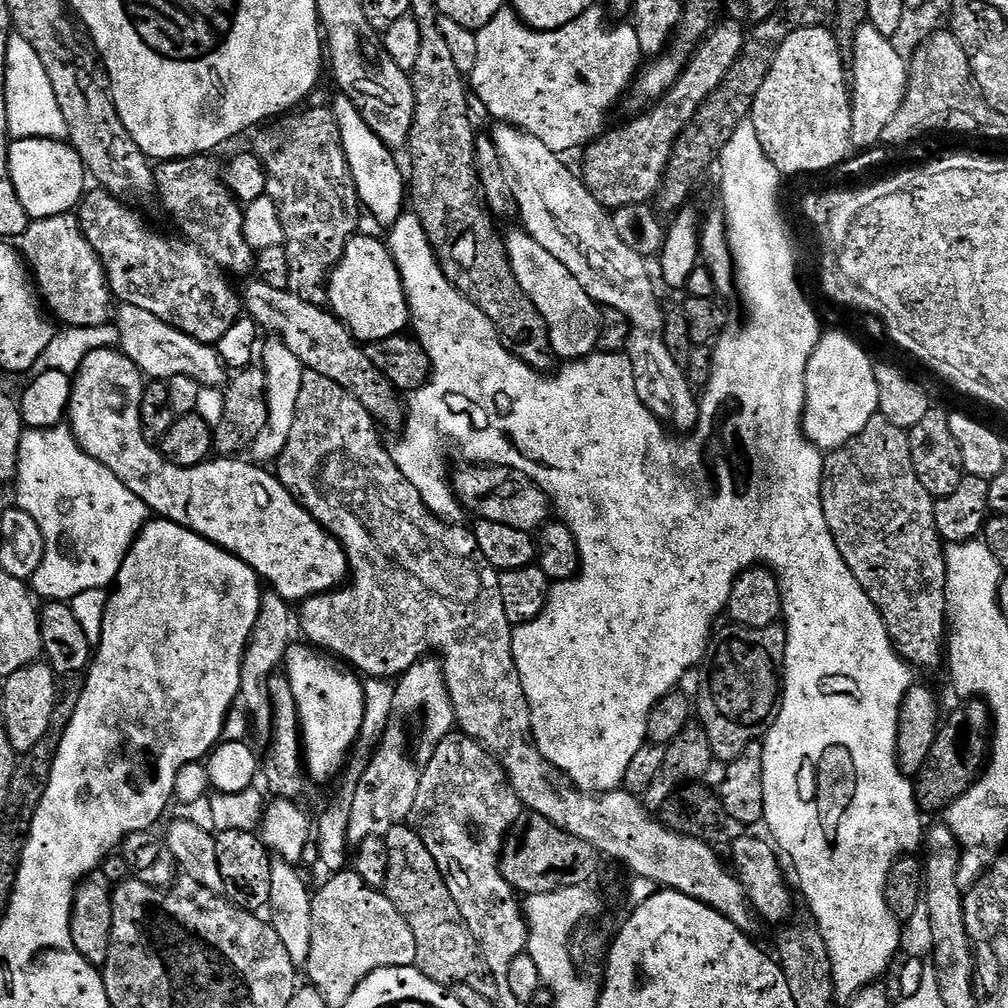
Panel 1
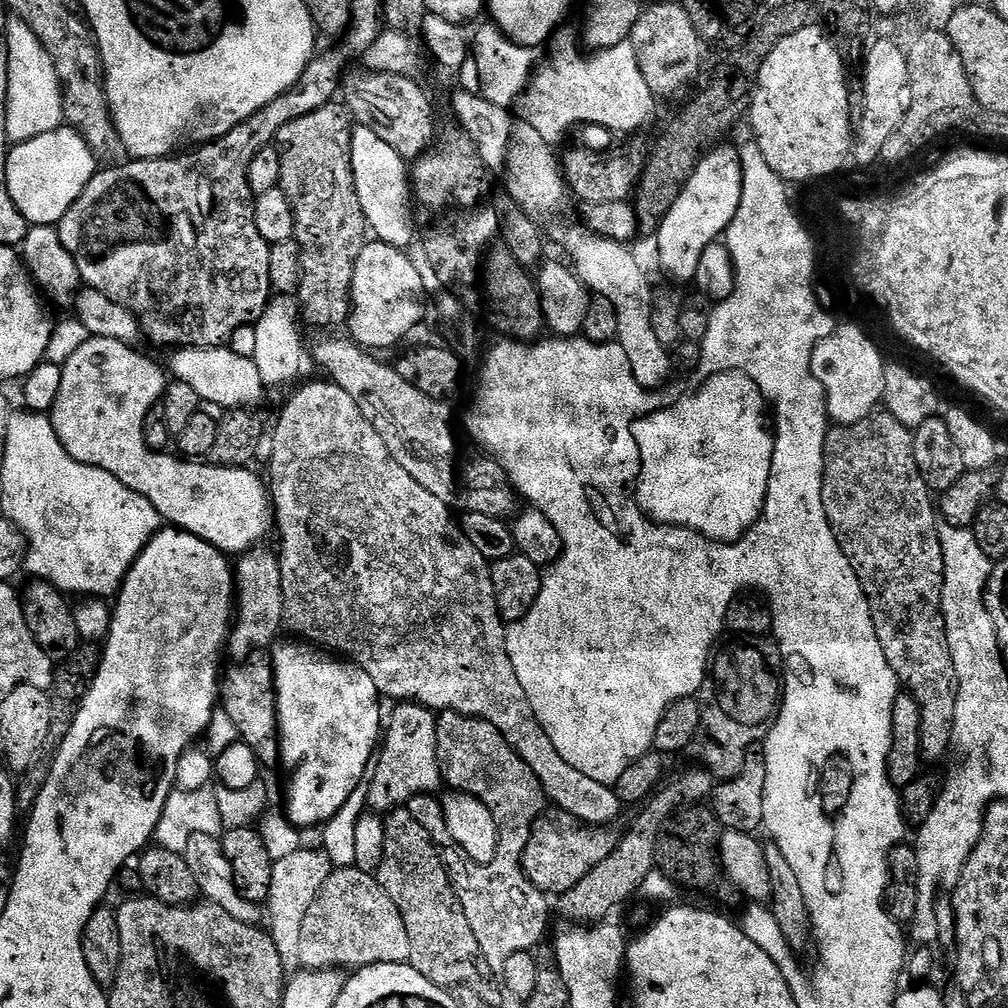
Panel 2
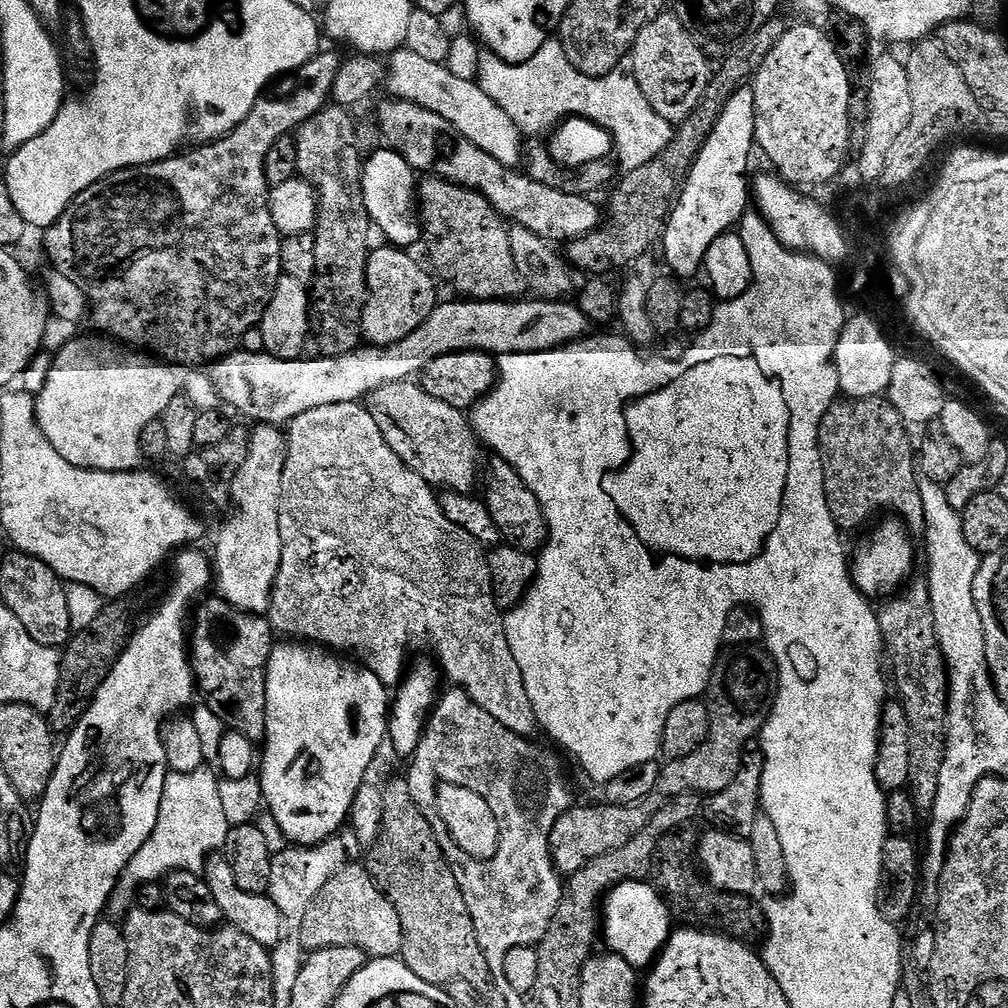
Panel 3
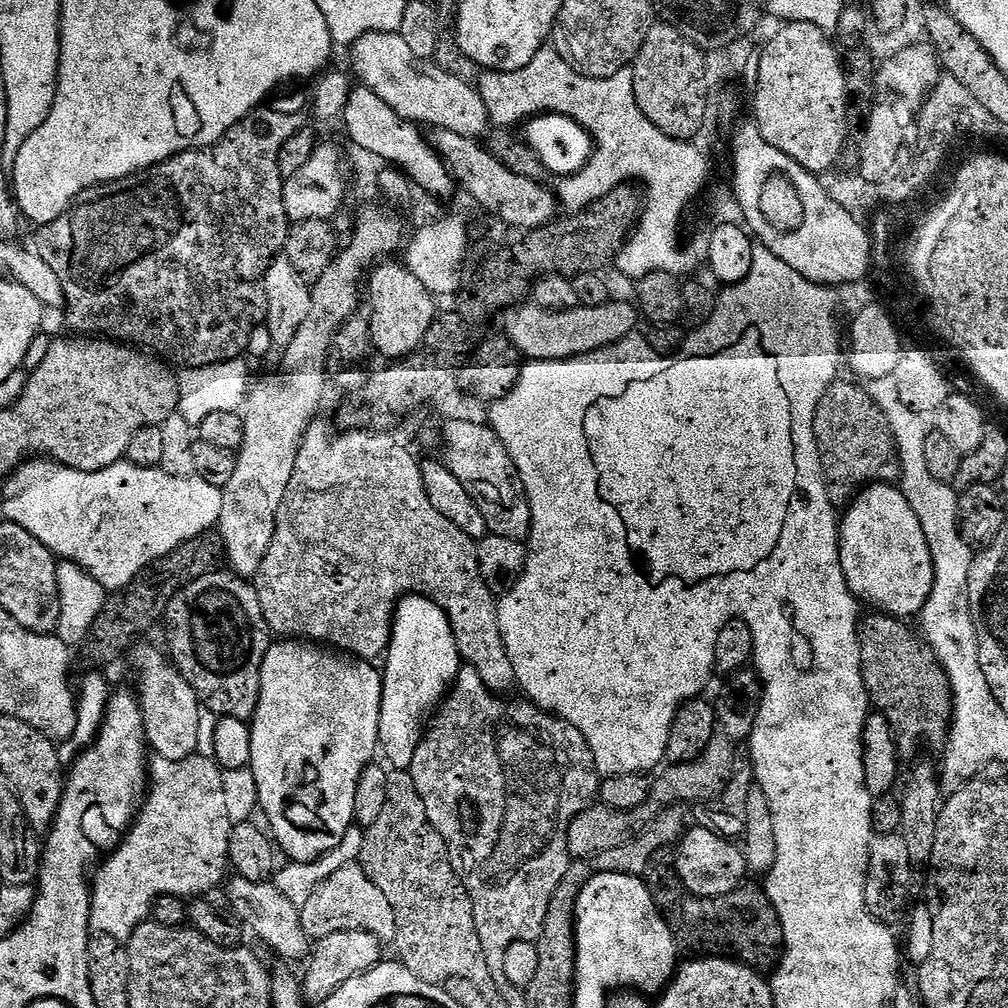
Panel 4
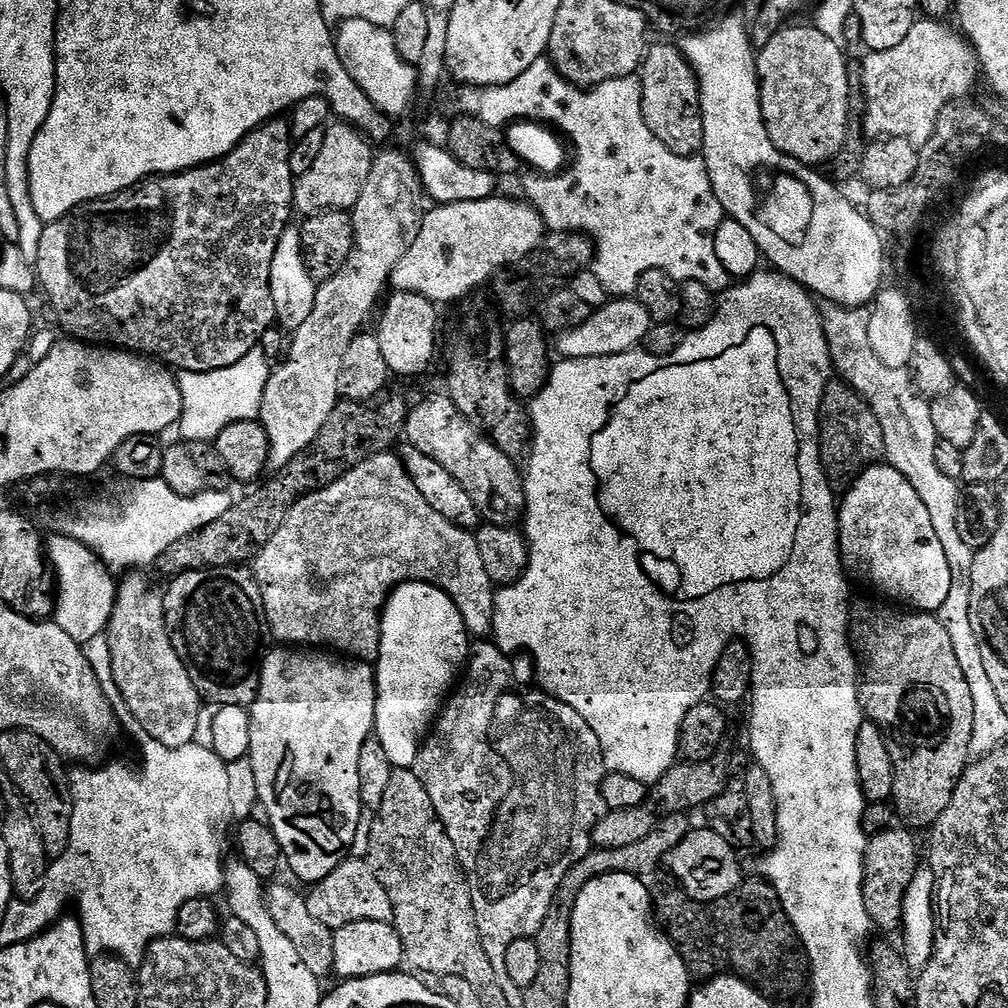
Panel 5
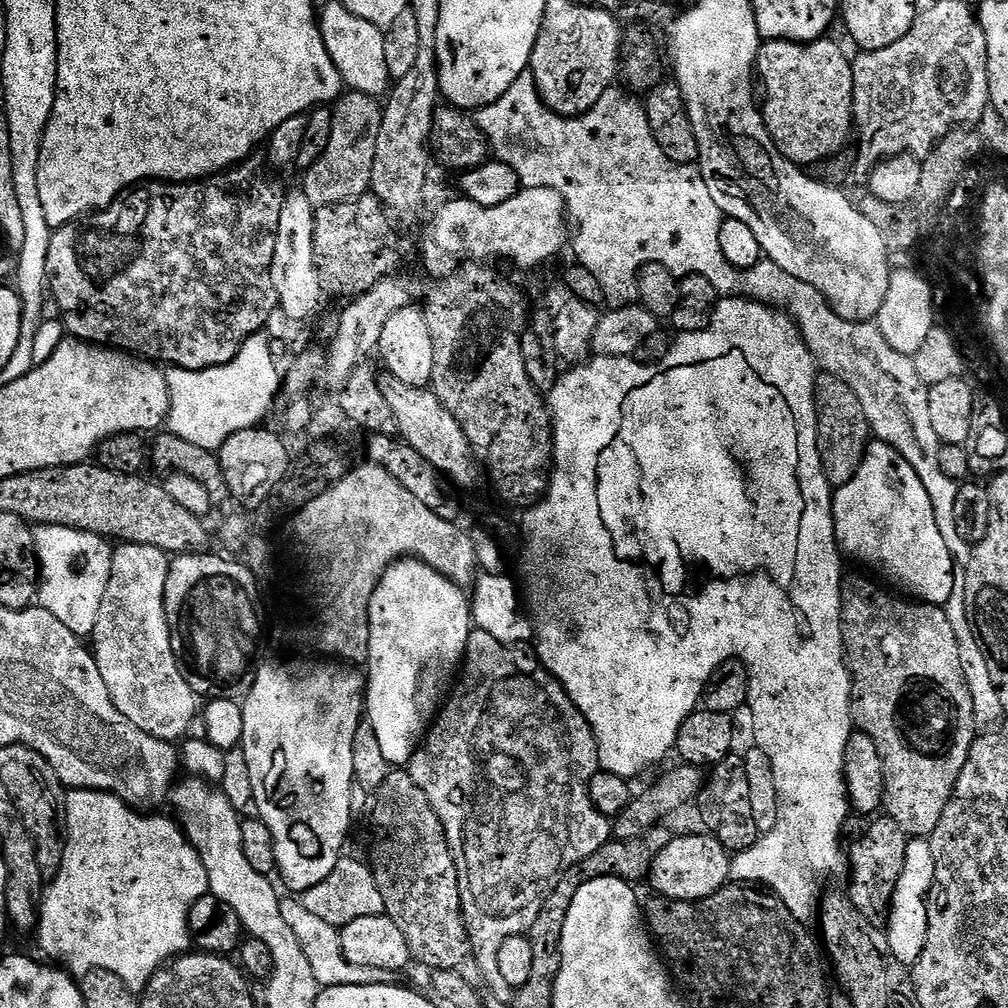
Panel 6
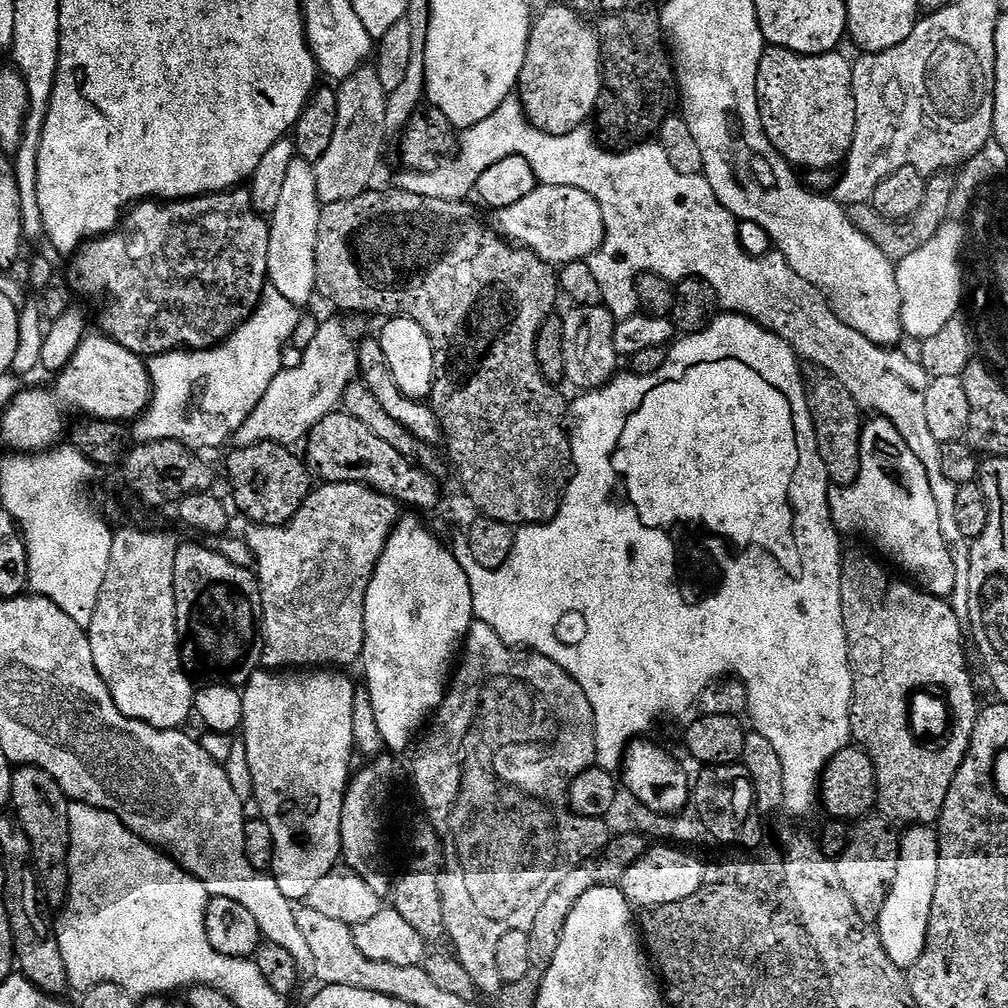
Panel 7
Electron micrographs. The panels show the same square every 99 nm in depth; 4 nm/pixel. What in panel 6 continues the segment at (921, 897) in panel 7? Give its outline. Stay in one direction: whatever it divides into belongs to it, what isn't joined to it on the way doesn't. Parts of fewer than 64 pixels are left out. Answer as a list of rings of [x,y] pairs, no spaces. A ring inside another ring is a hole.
[[[909,839],[906,866],[902,866],[902,878],[898,878],[892,899],[892,913],[886,925],[890,950],[894,950],[894,958],[898,958],[898,962],[909,966],[916,964],[926,946],[928,901],[935,881],[936,859],[931,843],[927,839]]]

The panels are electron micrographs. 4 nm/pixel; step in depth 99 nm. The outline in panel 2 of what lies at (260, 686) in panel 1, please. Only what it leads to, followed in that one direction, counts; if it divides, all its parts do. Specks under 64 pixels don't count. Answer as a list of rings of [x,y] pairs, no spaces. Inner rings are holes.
[[[257,546],[250,552],[243,553],[240,561],[234,564],[234,623],[230,629],[227,651],[232,652],[233,661],[244,662],[248,657],[259,653],[261,650],[268,650],[277,643],[280,628],[285,627],[284,623],[284,595],[282,594],[282,574],[280,573],[280,561],[275,555],[263,552],[263,547]]]

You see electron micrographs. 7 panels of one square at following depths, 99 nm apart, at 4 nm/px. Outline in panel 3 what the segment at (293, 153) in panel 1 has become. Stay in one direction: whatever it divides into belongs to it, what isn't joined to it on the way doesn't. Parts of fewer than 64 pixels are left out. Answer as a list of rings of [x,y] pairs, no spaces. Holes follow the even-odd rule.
[[[329,106],[310,118],[295,133],[298,146],[298,173],[316,190],[316,227],[314,229],[314,258],[316,279],[310,292],[314,297],[314,312],[324,316],[320,329],[315,329],[314,344],[320,347],[320,356],[350,354],[362,344],[362,317],[364,302],[368,299],[368,235],[373,234],[374,225],[369,220],[366,202],[363,200],[361,180],[362,155],[356,149],[356,128],[352,125],[353,113],[347,108]]]

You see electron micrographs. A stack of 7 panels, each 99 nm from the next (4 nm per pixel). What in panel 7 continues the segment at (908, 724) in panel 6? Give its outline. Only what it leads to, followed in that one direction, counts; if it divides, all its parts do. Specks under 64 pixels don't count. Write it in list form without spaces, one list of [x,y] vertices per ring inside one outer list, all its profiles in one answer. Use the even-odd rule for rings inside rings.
[[[872,556],[843,557],[840,565],[840,593],[842,594],[842,618],[848,639],[848,665],[852,668],[852,705],[850,706],[850,726],[852,740],[874,762],[876,767],[876,808],[879,813],[892,822],[908,820],[912,826],[930,826],[939,821],[939,813],[946,802],[946,794],[950,794],[950,786],[954,782],[954,774],[958,774],[958,766],[966,758],[966,750],[970,746],[970,734],[974,732],[974,722],[978,711],[976,704],[976,688],[972,685],[972,676],[968,673],[968,656],[964,653],[965,625],[958,618],[951,603],[939,596],[932,596],[915,583],[904,580],[892,580],[892,576]]]

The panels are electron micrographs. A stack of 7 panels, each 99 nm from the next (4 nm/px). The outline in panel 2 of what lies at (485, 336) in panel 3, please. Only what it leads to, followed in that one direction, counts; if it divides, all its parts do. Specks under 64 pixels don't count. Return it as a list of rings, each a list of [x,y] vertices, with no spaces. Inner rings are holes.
[[[231,346],[218,348],[177,348],[166,363],[177,381],[186,383],[198,394],[201,402],[214,402],[226,410],[256,410],[264,400],[266,385],[251,356],[234,354]]]

